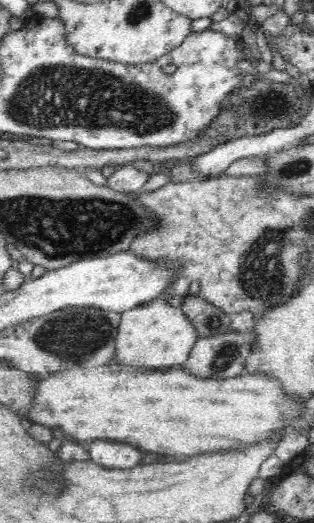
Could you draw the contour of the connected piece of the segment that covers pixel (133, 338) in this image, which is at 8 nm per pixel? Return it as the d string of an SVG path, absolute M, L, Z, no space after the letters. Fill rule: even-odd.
M161 297L151 300L137 308L121 313L121 324L115 337L114 360L124 366L137 368L165 369L181 366L189 356L191 347L195 344L196 330L191 326L181 308L177 310L169 306Z

